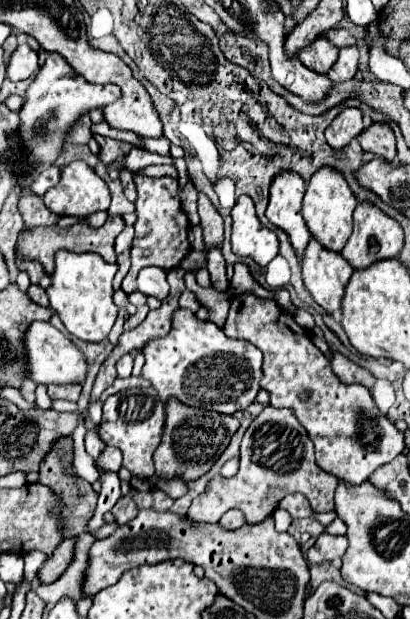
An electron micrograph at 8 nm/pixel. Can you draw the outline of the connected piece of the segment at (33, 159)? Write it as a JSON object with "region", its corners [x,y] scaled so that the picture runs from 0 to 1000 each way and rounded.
{"region":[[[115,89],[110,105],[95,111],[85,131],[66,144],[61,170],[51,173],[51,225],[71,231],[71,263],[80,270],[124,267],[144,250],[159,228],[163,208],[227,173],[246,176],[285,160],[285,141],[276,137],[222,137],[207,134],[193,121],[178,121],[178,111],[149,95],[149,89]]]}

